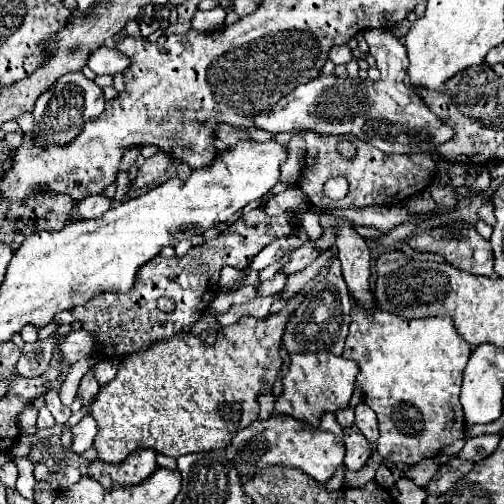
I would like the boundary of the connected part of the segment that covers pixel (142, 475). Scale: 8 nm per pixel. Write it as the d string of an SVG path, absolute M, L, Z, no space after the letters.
M139 448L131 452L121 464L107 464L103 460L93 460L87 464L87 474L101 482L105 488L139 484L157 468L155 452L151 448Z

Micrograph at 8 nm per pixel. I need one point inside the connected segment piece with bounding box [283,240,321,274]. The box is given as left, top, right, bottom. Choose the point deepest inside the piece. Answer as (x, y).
(308, 252)

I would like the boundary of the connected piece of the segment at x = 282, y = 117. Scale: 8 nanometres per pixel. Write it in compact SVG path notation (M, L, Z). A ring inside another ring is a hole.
M371 28L363 32L371 46L371 56L377 58L377 68L381 80L349 80L337 76L319 74L309 84L295 88L291 94L283 96L275 110L259 112L253 116L257 128L271 134L289 132L295 128L315 130L319 134L353 134L365 142L371 142L383 152L411 154L411 152L433 152L437 144L453 136L453 132L417 98L417 94L407 88L407 52L405 46L387 30ZM401 92L401 96L399 96ZM373 114L373 116L371 116ZM379 114L379 116L375 116Z

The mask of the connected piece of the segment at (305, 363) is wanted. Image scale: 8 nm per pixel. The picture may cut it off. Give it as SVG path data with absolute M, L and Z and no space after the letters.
M297 352L289 354L291 364L283 376L283 392L275 402L275 410L317 424L323 412L335 412L349 404L349 398L355 390L355 378L359 366L353 360L335 356L331 352Z

